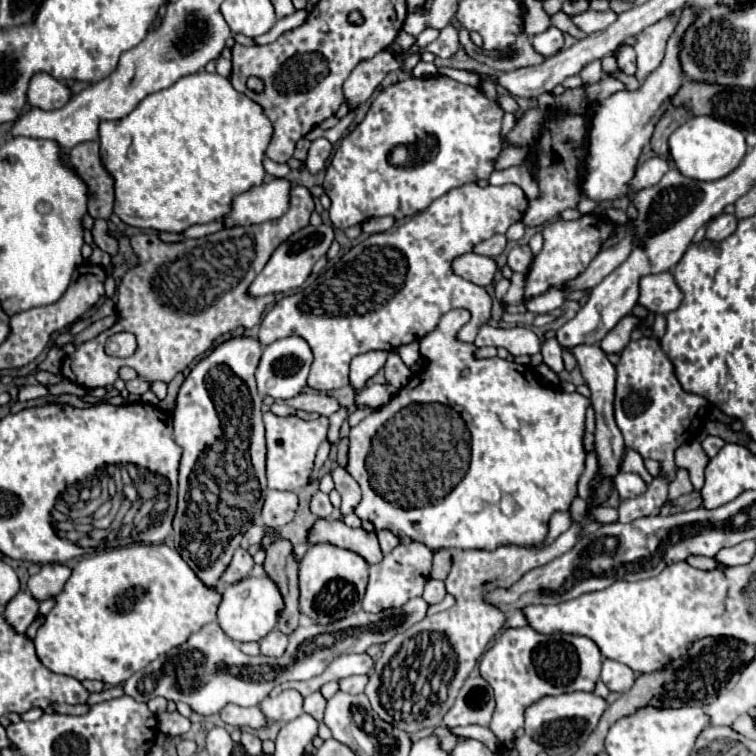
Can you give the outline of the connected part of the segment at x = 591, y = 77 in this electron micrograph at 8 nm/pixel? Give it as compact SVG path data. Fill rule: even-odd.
M593 61L593 63L589 63L589 65L579 73L579 77L583 77L583 83L597 83L597 81L603 77L601 61Z

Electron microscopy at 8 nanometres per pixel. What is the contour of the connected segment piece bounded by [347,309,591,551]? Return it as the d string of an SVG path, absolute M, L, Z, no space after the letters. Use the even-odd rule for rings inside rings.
M463 309L449 311L441 317L437 329L427 333L419 341L423 367L411 375L409 383L399 389L399 393L381 409L367 415L357 427L349 433L349 475L359 483L363 497L357 505L355 513L371 521L375 531L389 529L393 531L401 543L419 541L425 543L431 551L437 549L485 549L493 551L501 545L537 545L545 539L549 529L549 519L555 511L569 511L573 499L577 497L577 481L585 469L585 409L589 407L589 399L579 393L557 393L545 385L537 377L529 377L529 365L517 365L513 361L505 361L501 357L477 359L477 347L473 343L465 343L457 339L459 325L469 321L469 313ZM411 403L443 403L455 409L469 433L469 469L465 477L437 503L431 503L421 509L403 509L399 505L389 503L381 495L377 495L369 485L369 473L365 469L365 457L371 449L371 439L377 429L393 417L401 407Z

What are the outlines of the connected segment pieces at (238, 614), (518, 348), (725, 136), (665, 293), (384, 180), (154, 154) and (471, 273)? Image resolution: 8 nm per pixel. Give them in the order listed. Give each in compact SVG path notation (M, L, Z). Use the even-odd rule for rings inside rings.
M247 577L223 589L217 621L227 637L233 641L261 641L271 629L277 627L283 609L283 597L277 583L269 577Z
M483 325L475 339L477 347L493 345L505 347L511 355L535 355L541 351L539 337L527 327L513 327L513 329L497 329L491 325Z
M691 117L673 133L673 137L669 137L669 151L675 167L685 173L685 177L693 177L697 181L715 181L737 169L747 153L747 143L743 133L729 123L715 117Z
M665 271L657 275L647 275L641 279L641 295L639 303L647 307L651 313L663 313L677 309L683 299L683 291L677 287L675 277Z
M445 75L429 79L409 77L383 89L373 101L365 119L339 143L327 165L323 189L331 199L329 219L333 227L347 229L363 223L365 219L383 215L403 221L421 213L431 201L455 187L489 179L493 161L503 149L501 119L503 109L497 101L487 99L481 89L461 85Z
M199 71L181 77L163 91L151 93L127 117L103 121L99 135L101 163L115 183L115 215L131 227L183 233L191 225L225 217L237 195L263 183L265 169L261 161L271 141L273 127L261 105L237 93L229 79Z
M465 253L457 257L457 261L453 261L453 271L479 287L487 287L495 281L499 267L491 257L483 257L477 253Z

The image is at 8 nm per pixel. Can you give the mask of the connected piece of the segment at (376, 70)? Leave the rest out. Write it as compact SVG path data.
M381 51L377 57L373 57L373 61L363 61L361 65L357 65L357 69L353 69L353 73L343 85L343 93L349 109L353 111L359 105L363 105L379 87L383 77L389 71L400 68L401 61L399 61L393 53Z

